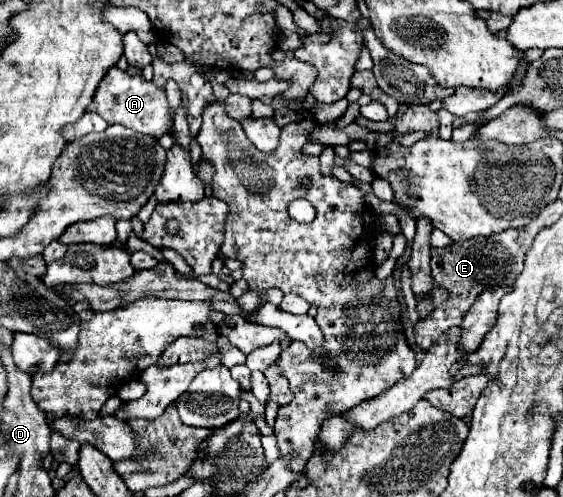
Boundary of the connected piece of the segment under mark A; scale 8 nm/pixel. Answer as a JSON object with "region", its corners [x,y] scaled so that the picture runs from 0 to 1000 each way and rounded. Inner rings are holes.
{"region":[[[199,133],[181,157],[181,165],[174,169],[174,181],[156,221],[178,229],[192,249],[217,249],[224,258],[234,258],[242,266],[252,266],[274,278],[288,278],[291,270],[306,262],[302,209],[295,201],[291,177],[277,173],[274,165],[256,161],[249,149],[231,153],[227,145],[210,141],[206,133]]]}

